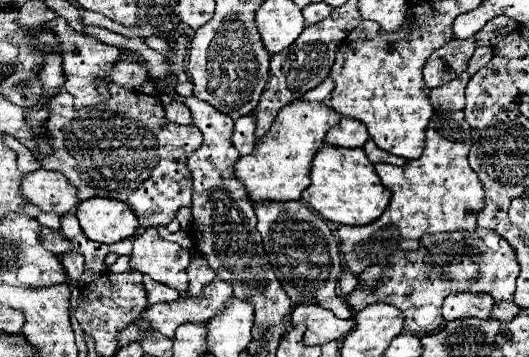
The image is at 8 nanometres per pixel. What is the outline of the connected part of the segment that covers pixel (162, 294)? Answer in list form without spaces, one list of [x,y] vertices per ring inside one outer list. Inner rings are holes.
[[[143,275],[143,285],[145,285],[145,291],[147,291],[147,299],[149,299],[149,305],[155,305],[155,303],[169,303],[169,301],[177,301],[179,293],[163,283],[155,283],[153,279],[147,279],[147,275]]]

